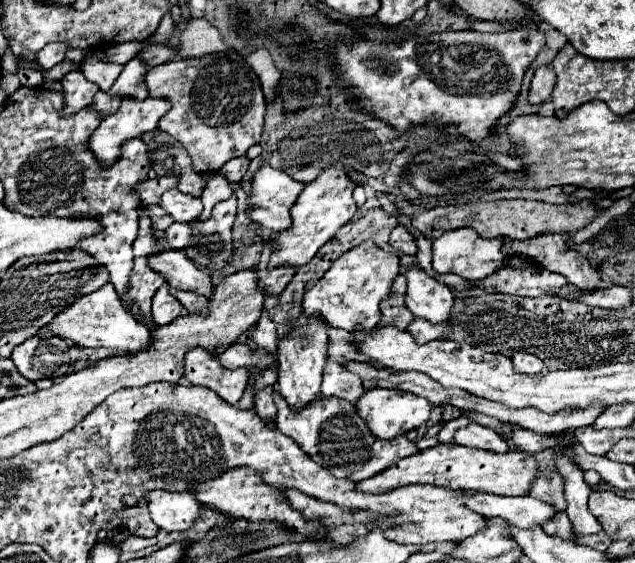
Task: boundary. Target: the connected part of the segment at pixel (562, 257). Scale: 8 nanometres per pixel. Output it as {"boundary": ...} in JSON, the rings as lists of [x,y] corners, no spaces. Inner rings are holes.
{"boundary":[[[543,233],[525,241],[505,239],[503,253],[507,257],[525,255],[547,271],[567,277],[577,289],[593,289],[595,283],[601,283],[597,269],[593,269],[577,251],[569,249],[559,233]]]}

